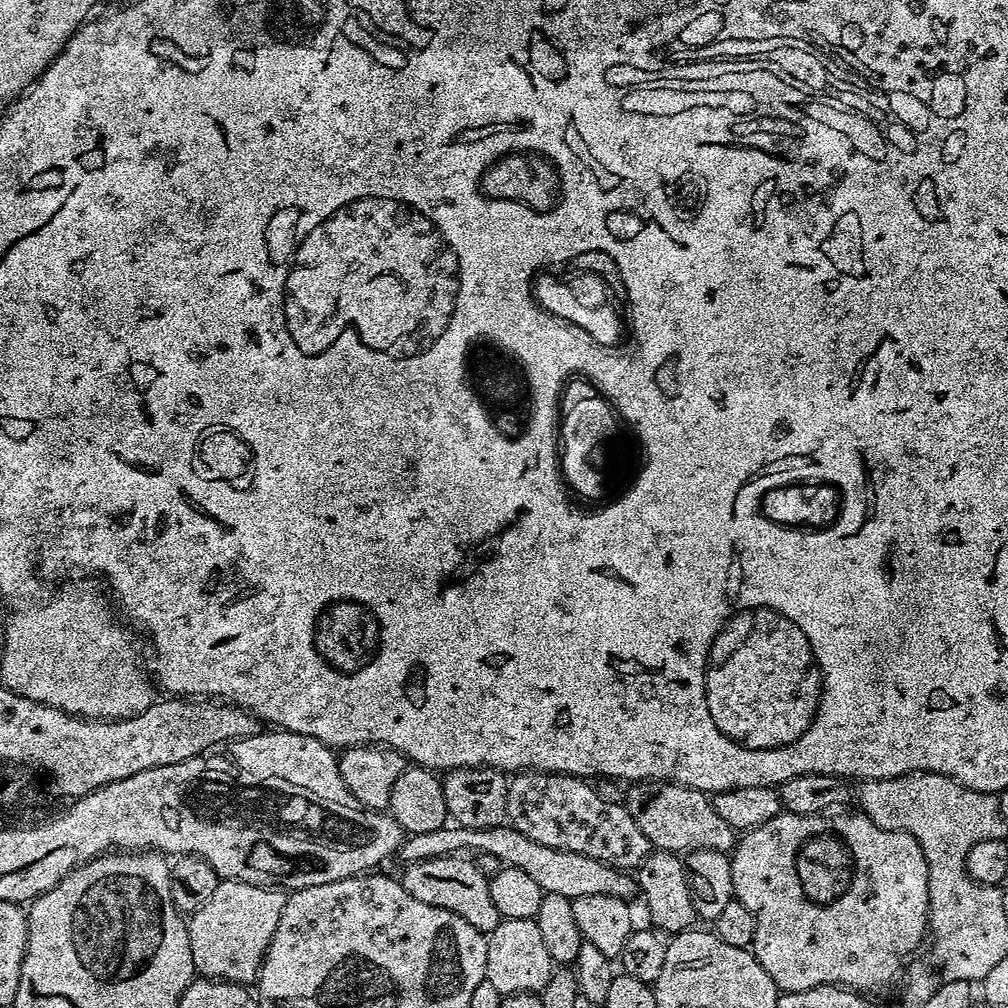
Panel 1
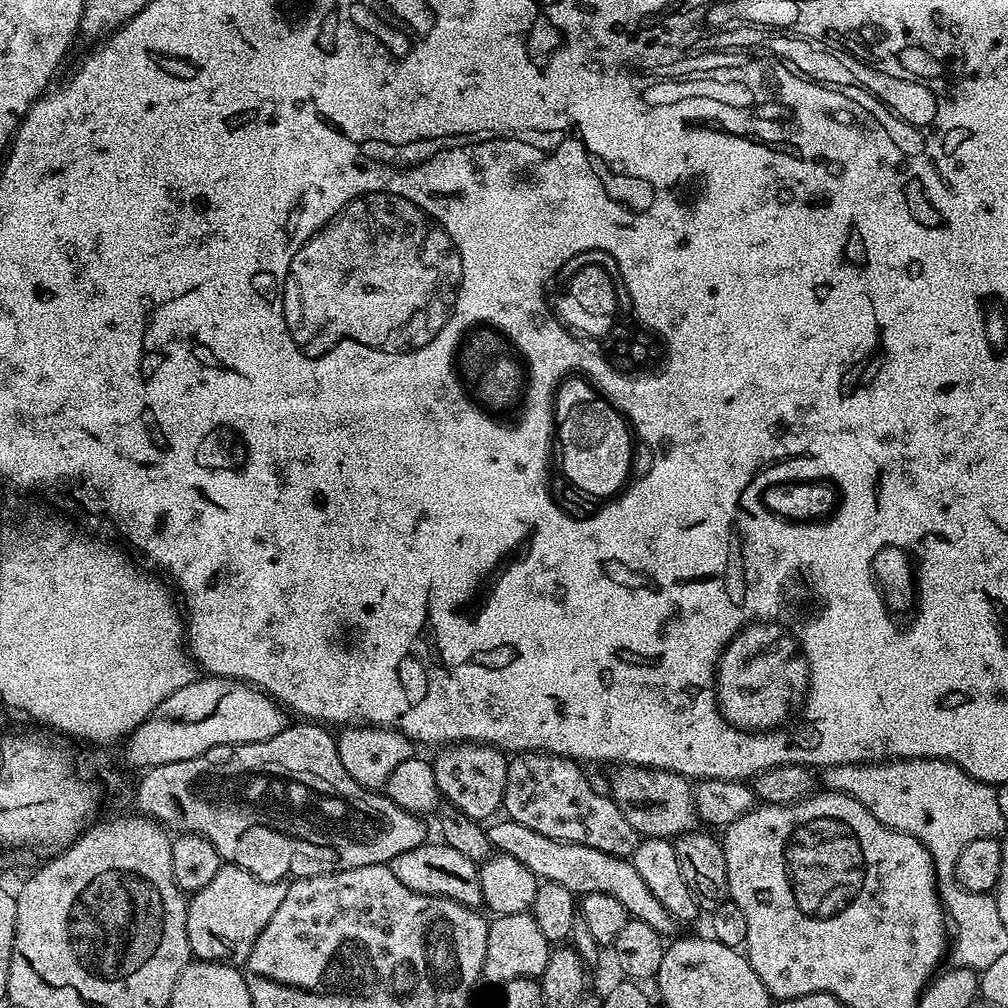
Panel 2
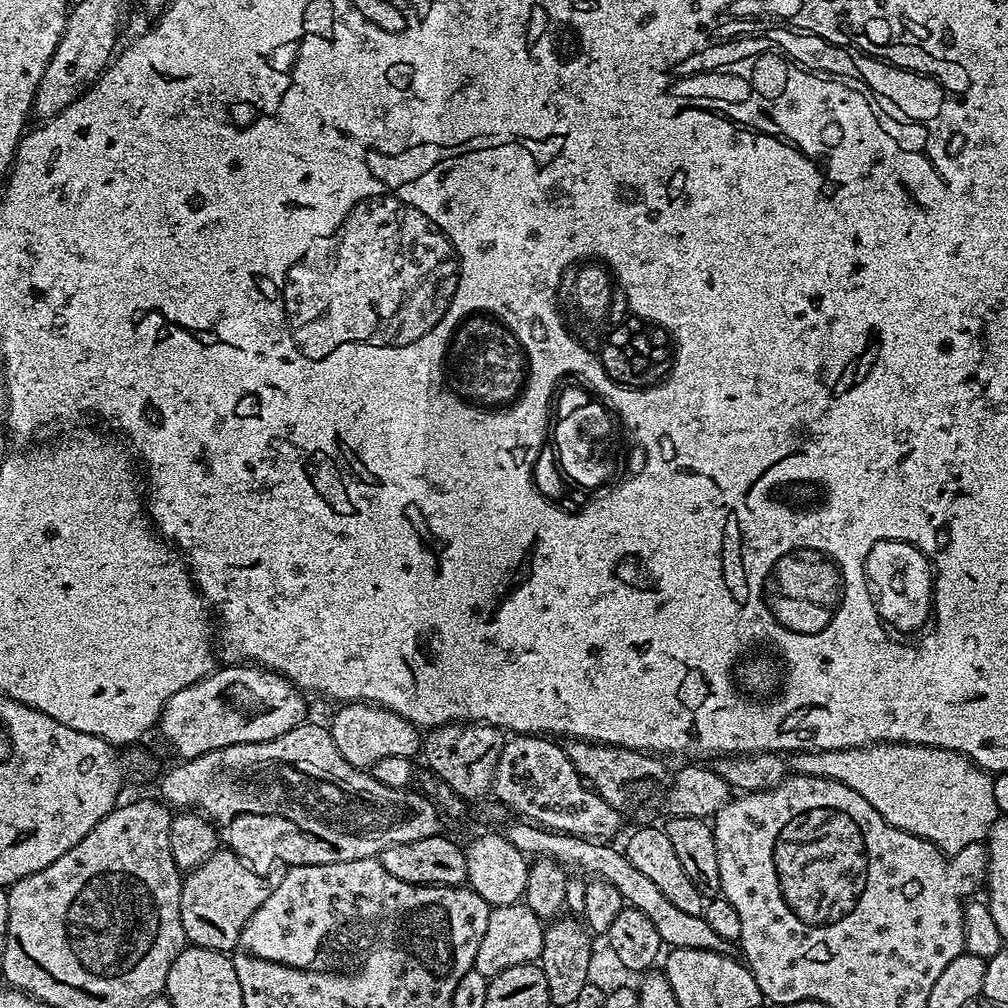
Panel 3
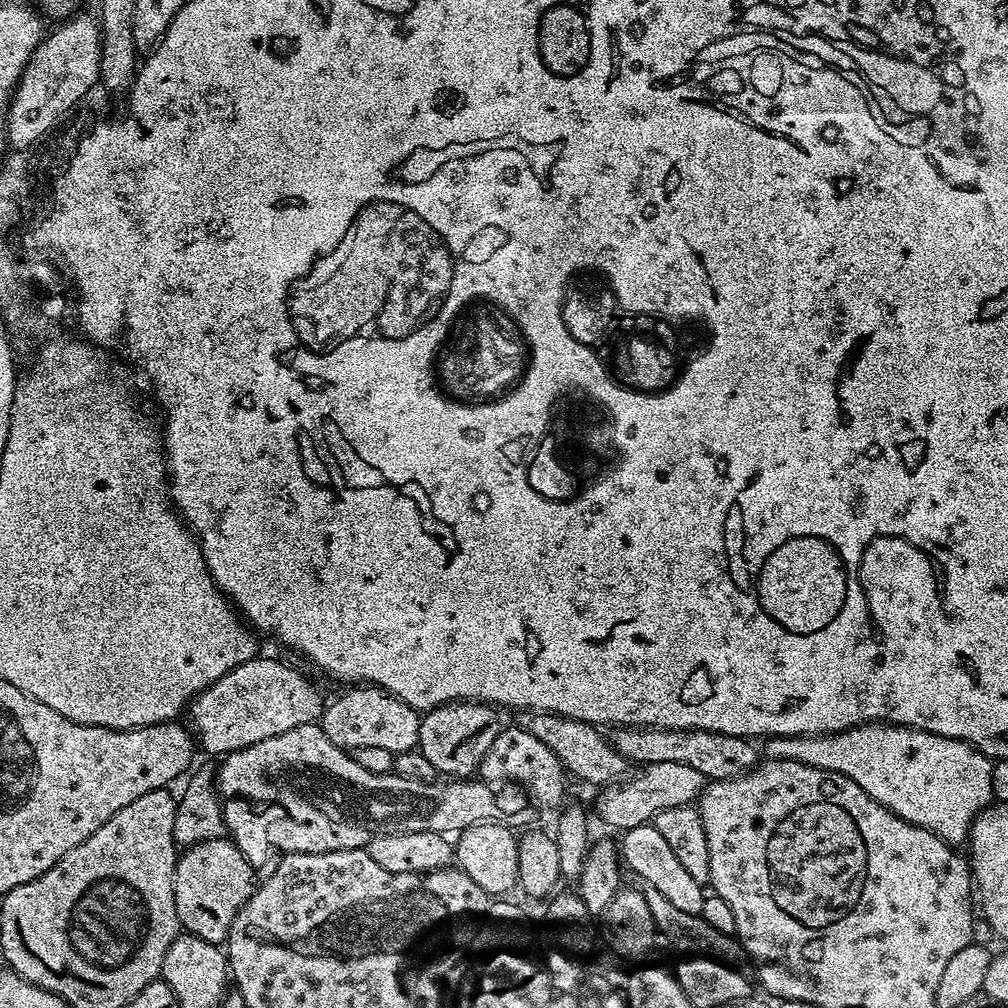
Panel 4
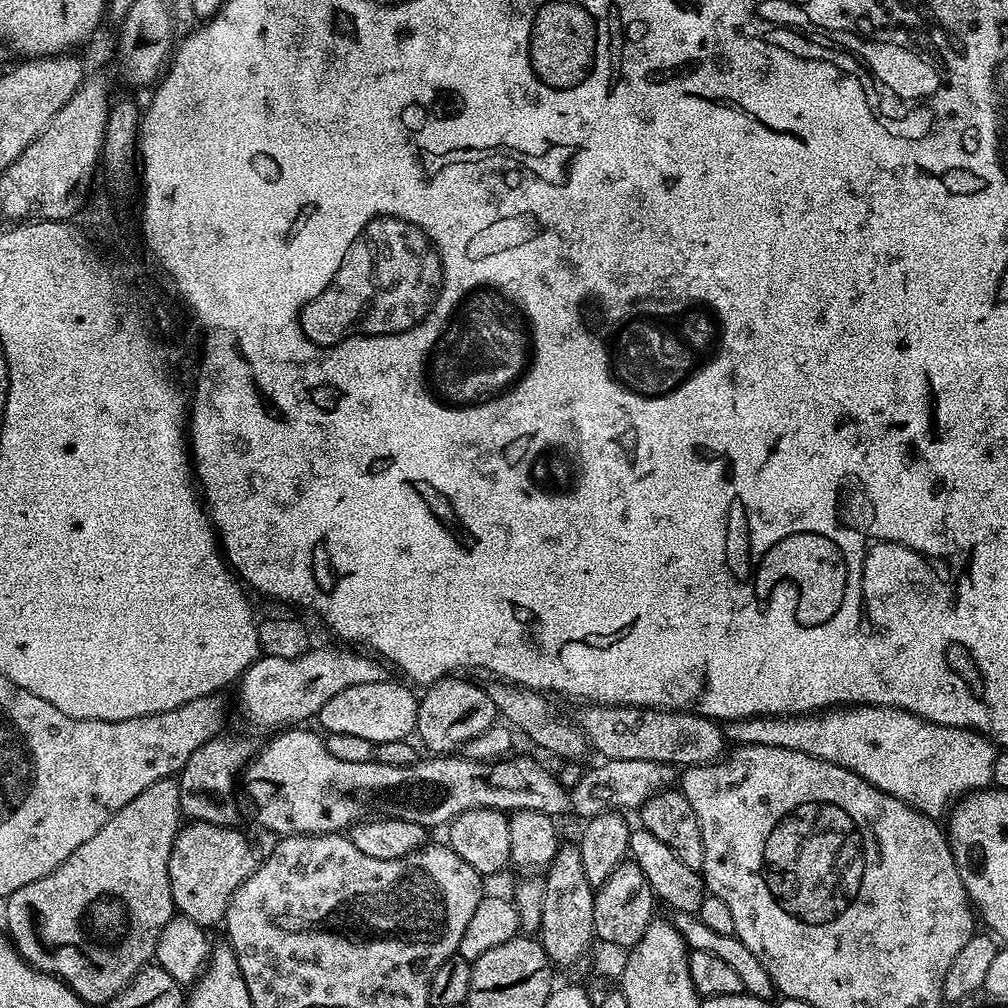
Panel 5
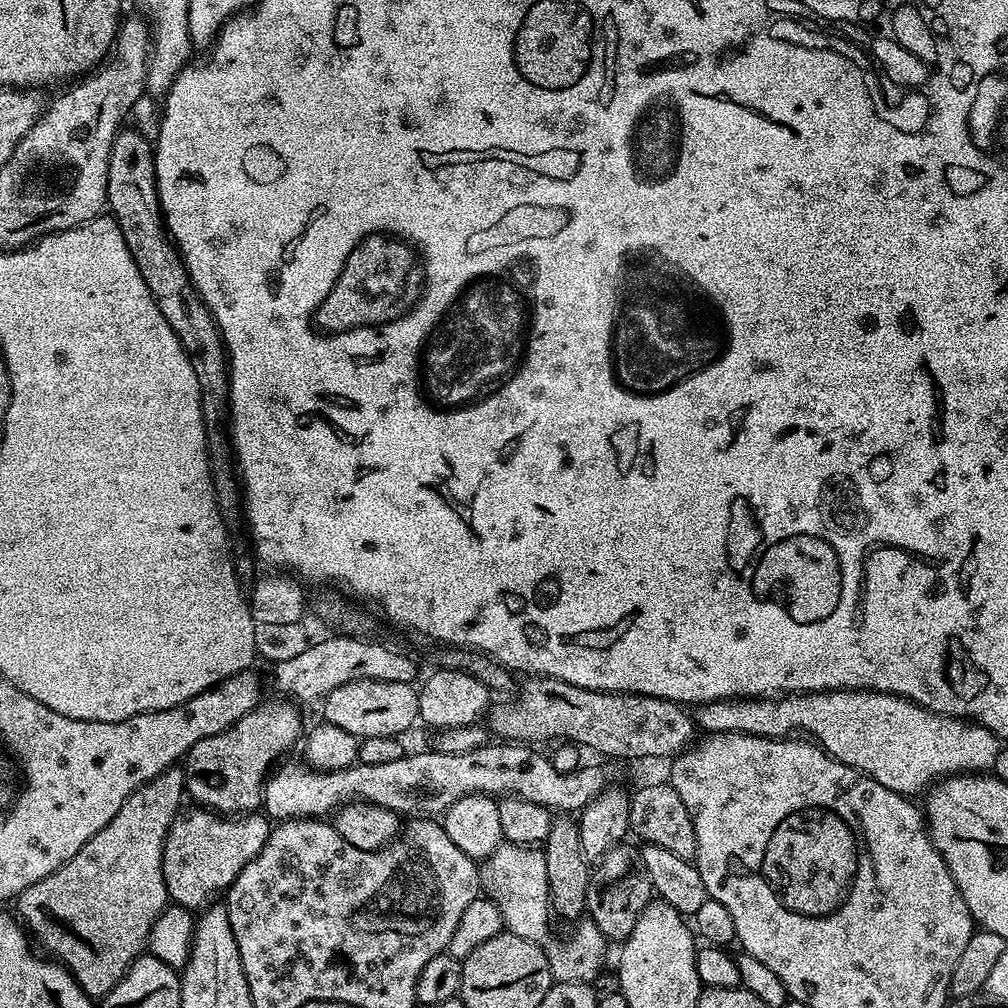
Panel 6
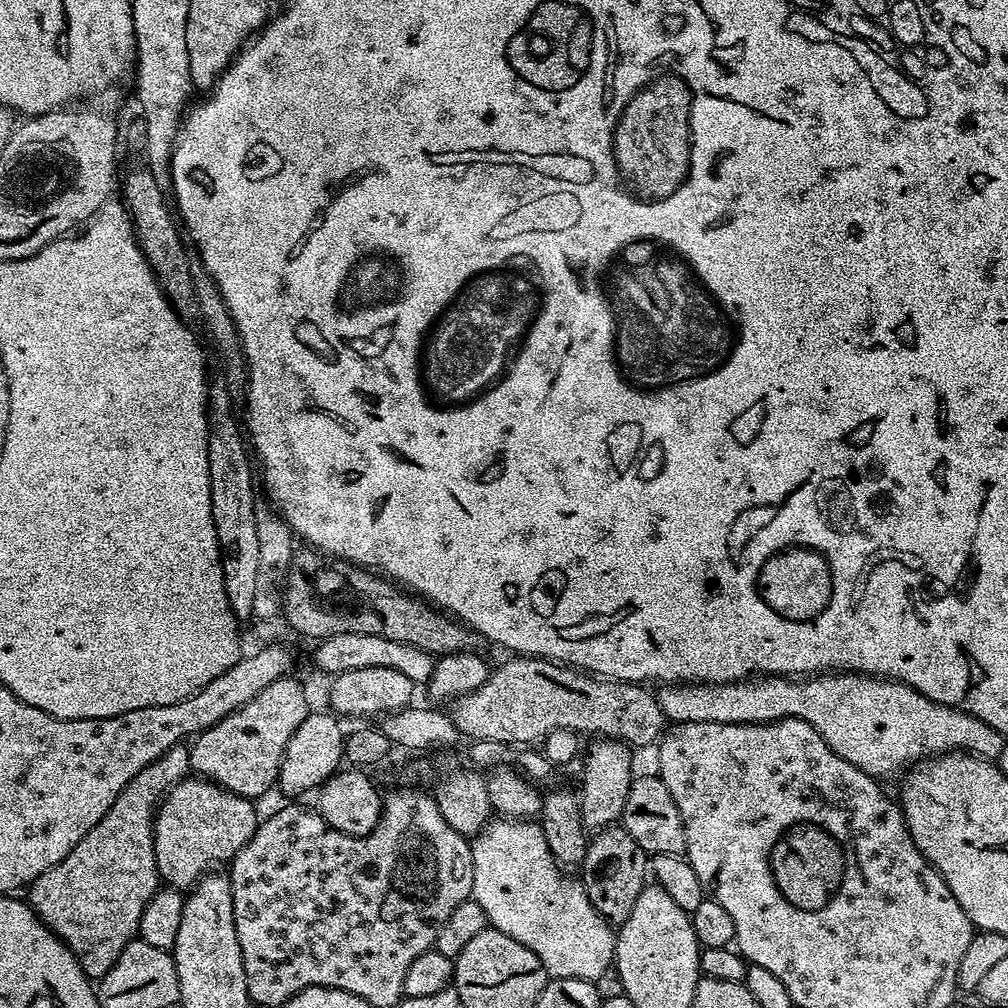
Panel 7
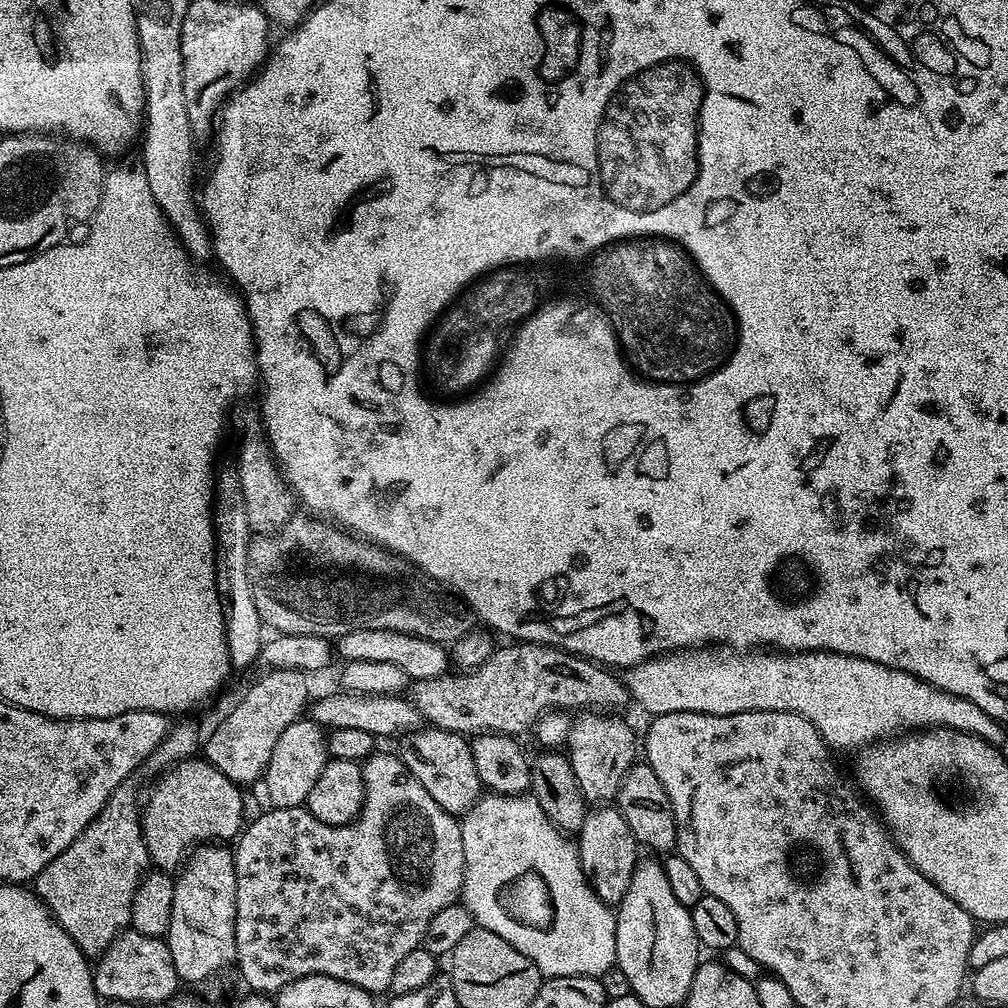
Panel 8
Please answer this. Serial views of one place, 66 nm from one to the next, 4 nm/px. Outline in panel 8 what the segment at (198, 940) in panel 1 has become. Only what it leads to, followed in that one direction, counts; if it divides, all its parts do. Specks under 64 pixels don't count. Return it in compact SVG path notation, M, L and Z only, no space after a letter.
M204 758L183 760L155 777L142 804L140 825L153 869L175 873L194 846L209 842L232 842L245 827L244 796L236 784Z

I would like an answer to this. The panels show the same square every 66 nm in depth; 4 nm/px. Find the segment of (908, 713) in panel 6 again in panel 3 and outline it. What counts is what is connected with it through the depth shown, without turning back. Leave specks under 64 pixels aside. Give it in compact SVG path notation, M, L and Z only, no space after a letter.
M867 744L865 748L826 750L825 752L793 752L787 757L788 767L797 776L825 776L850 786L862 794L874 810L890 826L906 830L923 840L929 840L935 848L950 857L966 846L988 839L988 832L1002 813L994 802L994 776L963 756L961 752L945 748L931 748L921 744Z

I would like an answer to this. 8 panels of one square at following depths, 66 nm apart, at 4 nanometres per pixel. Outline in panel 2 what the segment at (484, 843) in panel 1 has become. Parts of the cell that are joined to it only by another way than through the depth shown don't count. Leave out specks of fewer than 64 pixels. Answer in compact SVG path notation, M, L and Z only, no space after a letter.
M509 818L500 819L489 823L486 828L488 840L497 853L518 858L518 862L522 862L522 866L526 866L526 870L533 872L541 881L566 886L566 890L573 894L610 894L610 898L618 898L618 902L622 902L631 919L646 922L650 930L665 938L677 935L678 921L672 917L670 910L666 910L666 906L662 906L662 902L658 902L658 898L654 898L650 886L646 886L646 881L642 879L642 874L634 870L631 859L603 852L592 846L556 841L538 834L521 822Z

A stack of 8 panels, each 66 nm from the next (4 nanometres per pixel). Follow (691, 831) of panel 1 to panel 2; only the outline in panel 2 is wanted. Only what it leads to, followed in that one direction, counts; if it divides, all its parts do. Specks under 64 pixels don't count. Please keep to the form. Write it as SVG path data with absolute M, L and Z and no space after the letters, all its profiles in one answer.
M625 764L617 767L613 772L616 773L612 776L610 797L640 838L653 836L663 840L672 840L684 832L693 831L697 827L698 817L694 794L692 793L693 785L688 777L679 776L666 770L658 770L657 768L640 768L637 764Z

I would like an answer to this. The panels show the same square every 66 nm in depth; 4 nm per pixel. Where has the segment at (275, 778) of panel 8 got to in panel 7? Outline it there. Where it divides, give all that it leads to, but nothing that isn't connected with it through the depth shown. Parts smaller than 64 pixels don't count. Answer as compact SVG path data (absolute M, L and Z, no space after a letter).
M309 711L305 721L294 730L293 737L286 743L279 769L278 788L280 786L288 796L300 796L303 792L311 793L319 789L324 781L341 771L345 763L346 732L340 729L341 721L331 711L323 711Z

